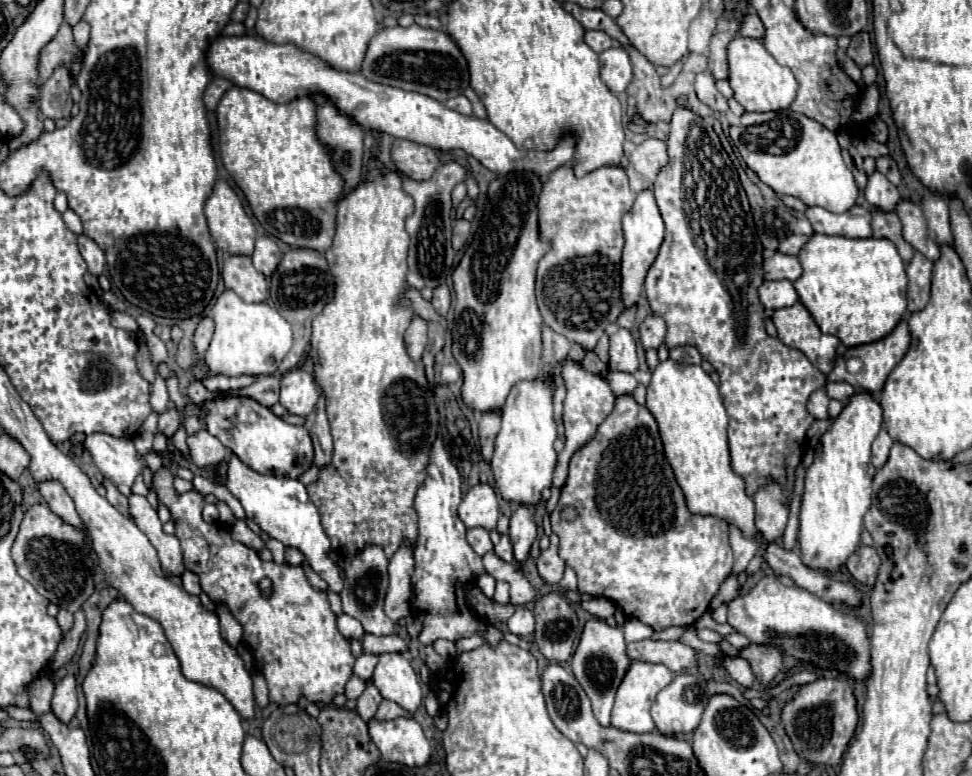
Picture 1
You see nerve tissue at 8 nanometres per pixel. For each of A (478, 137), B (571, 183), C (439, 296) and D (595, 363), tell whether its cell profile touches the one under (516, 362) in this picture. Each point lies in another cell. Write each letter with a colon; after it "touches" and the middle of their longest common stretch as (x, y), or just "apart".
A: touches (523, 171)
B: touches (542, 256)
C: touches (452, 297)
D: apart

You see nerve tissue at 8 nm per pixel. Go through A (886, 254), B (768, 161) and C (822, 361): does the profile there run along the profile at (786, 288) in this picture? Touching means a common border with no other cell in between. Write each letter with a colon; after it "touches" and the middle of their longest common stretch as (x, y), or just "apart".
A: touches (796, 291)
B: apart
C: touches (786, 307)

